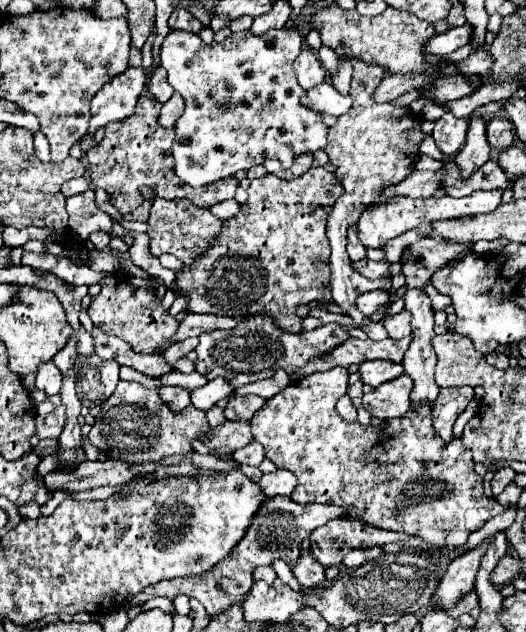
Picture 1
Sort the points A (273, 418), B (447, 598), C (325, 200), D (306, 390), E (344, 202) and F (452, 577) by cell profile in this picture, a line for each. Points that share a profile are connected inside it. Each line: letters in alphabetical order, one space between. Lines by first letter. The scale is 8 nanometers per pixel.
A D
B F
C
E

